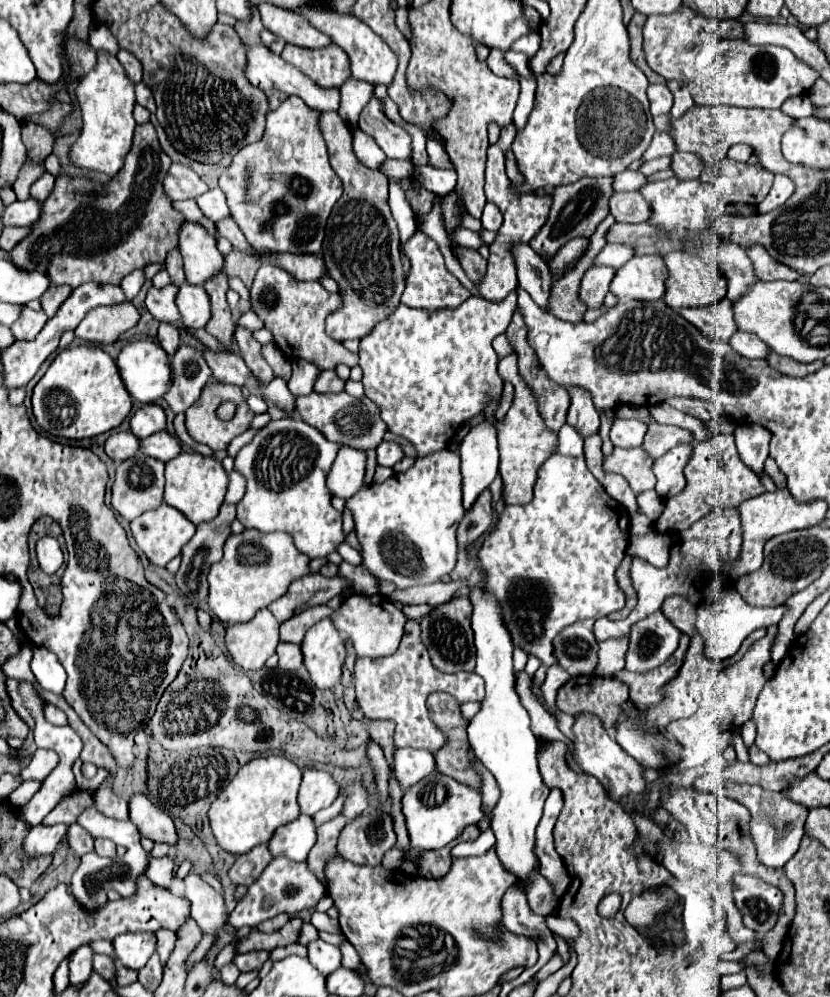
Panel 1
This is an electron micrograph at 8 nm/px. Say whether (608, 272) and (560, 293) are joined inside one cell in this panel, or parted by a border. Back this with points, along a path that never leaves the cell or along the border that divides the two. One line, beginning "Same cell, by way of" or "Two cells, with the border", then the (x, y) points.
Two cells, with the border (587, 310), (587, 307), (578, 299), (578, 291), (580, 283), (582, 282), (582, 277), (590, 267)

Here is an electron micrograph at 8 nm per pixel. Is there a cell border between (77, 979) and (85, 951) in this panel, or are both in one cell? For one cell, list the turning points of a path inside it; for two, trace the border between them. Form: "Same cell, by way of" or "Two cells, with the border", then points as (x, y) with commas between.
Same cell, by way of (75, 965)

